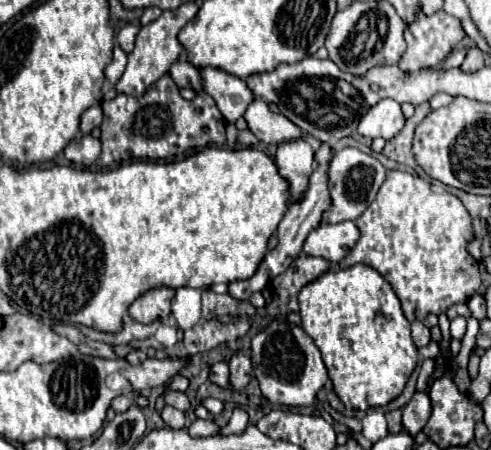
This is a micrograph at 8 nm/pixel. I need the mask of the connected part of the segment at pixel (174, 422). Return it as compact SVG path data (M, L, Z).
M166 405L164 411L162 411L162 419L168 427L172 429L184 429L186 427L186 419L184 419L184 413L182 411L176 411L174 407Z

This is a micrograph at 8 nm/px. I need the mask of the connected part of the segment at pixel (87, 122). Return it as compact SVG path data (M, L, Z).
M100 103L92 105L88 111L82 113L82 123L80 123L80 131L86 135L90 133L94 127L100 127L102 123L102 109L100 109Z

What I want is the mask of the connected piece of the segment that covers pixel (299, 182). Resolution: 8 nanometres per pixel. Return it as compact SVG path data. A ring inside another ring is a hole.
M302 135L298 139L282 143L274 159L280 169L280 175L284 175L284 179L288 179L290 183L292 199L296 199L296 195L304 191L304 183L308 183L308 175L312 173L312 163L314 163L312 145Z

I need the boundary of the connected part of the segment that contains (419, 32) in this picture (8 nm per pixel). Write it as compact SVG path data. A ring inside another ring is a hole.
M420 9L416 13L416 19L406 25L404 37L406 37L408 49L404 51L404 55L400 59L400 69L402 71L418 71L418 69L424 69L424 67L438 67L448 57L452 47L464 37L464 29L462 29L460 21L452 15L448 15L444 9L440 9L432 15L426 15Z

